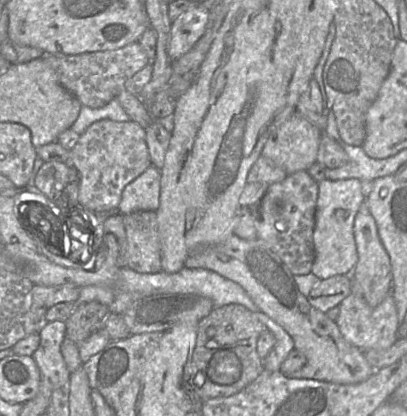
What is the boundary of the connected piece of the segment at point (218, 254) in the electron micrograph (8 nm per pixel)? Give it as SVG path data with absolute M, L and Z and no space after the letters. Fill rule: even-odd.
M233 234L221 243L201 246L188 256L185 266L206 269L236 282L262 312L292 337L294 349L305 355L306 364L295 372L285 374L289 378L356 384L374 373L375 369L367 362L363 352L344 339L335 321L311 306L308 298L300 292L289 268L259 238L245 240Z

